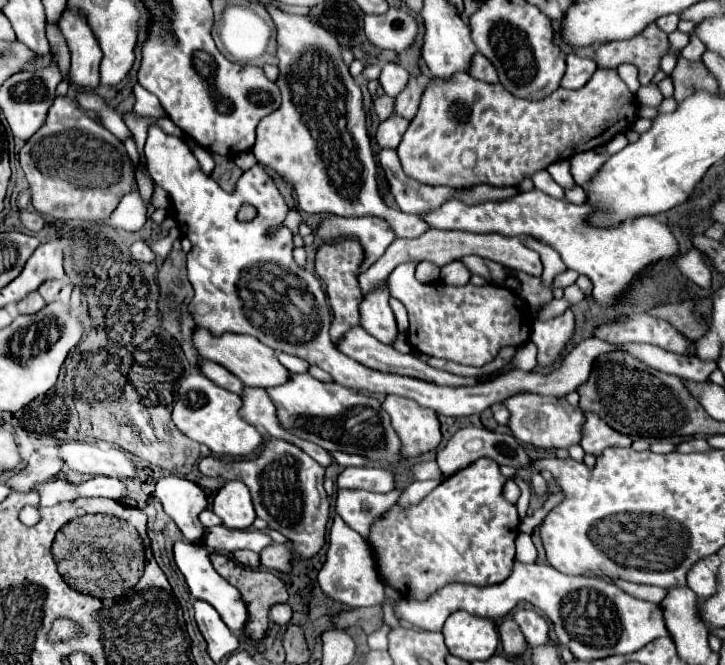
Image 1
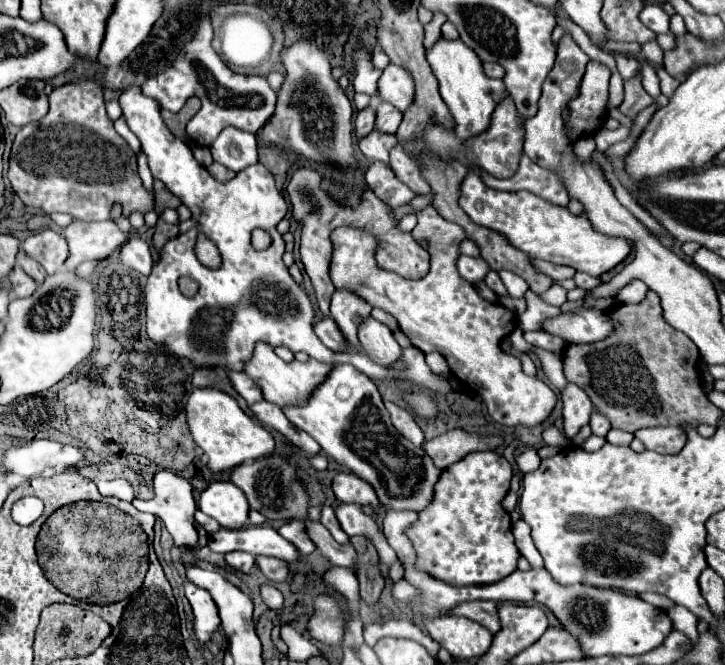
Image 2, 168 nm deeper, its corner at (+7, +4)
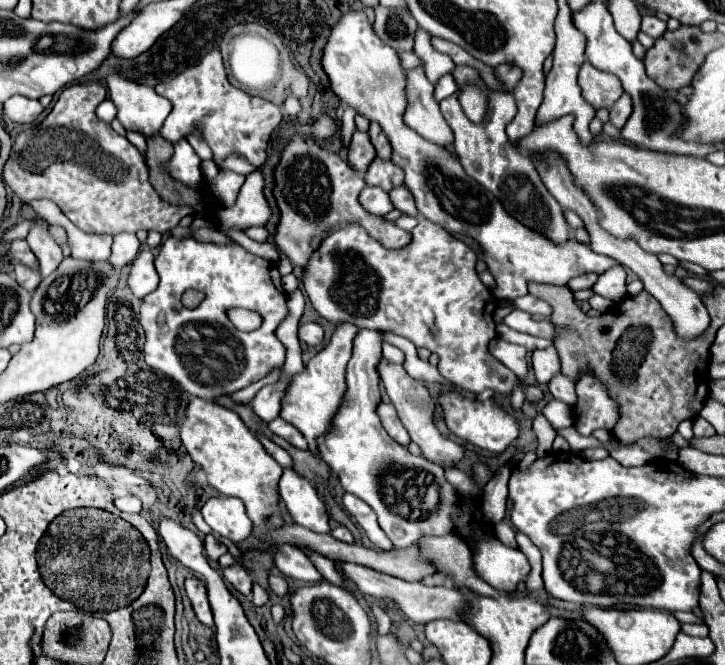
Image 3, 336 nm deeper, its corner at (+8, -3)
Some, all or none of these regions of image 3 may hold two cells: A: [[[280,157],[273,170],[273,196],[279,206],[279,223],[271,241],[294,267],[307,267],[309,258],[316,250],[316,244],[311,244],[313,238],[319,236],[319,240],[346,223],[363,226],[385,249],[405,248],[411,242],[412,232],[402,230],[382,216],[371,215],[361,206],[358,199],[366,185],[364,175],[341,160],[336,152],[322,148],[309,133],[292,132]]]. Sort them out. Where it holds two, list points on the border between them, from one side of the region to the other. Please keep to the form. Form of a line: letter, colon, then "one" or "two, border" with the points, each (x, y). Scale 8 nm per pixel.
A: one

